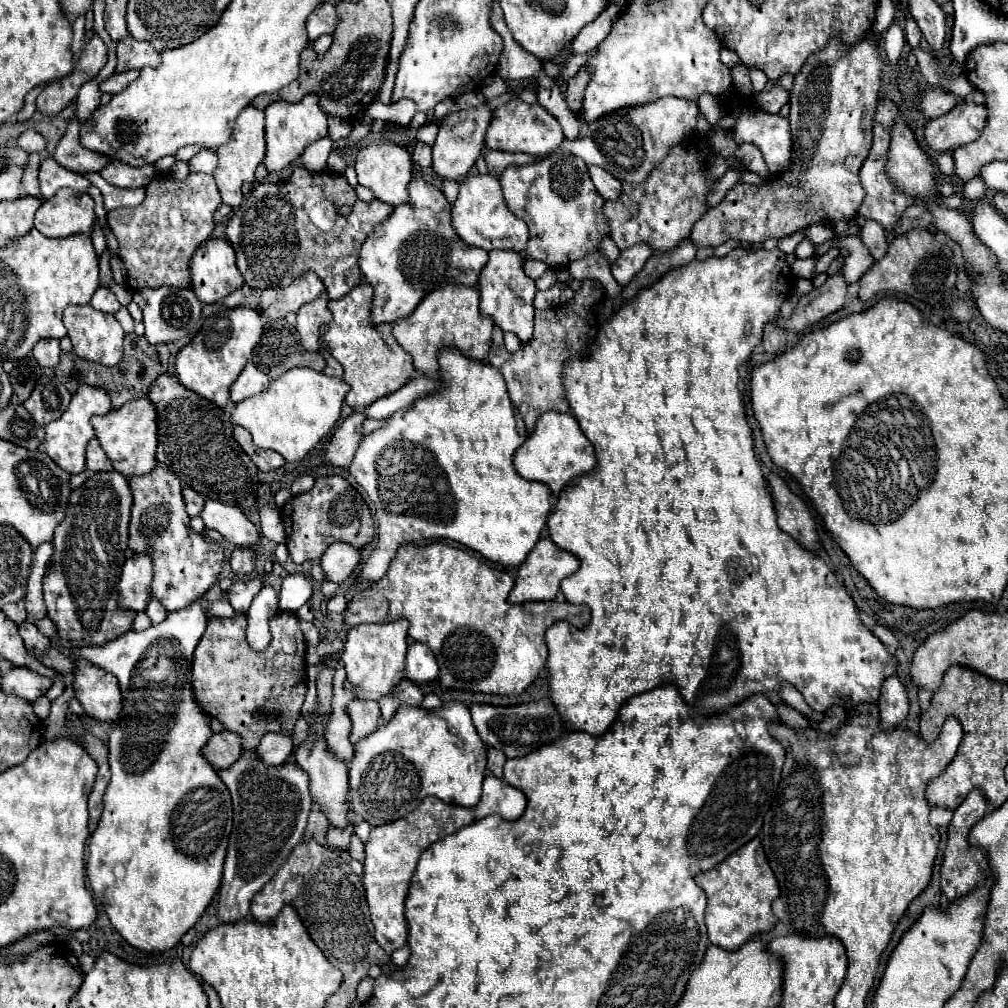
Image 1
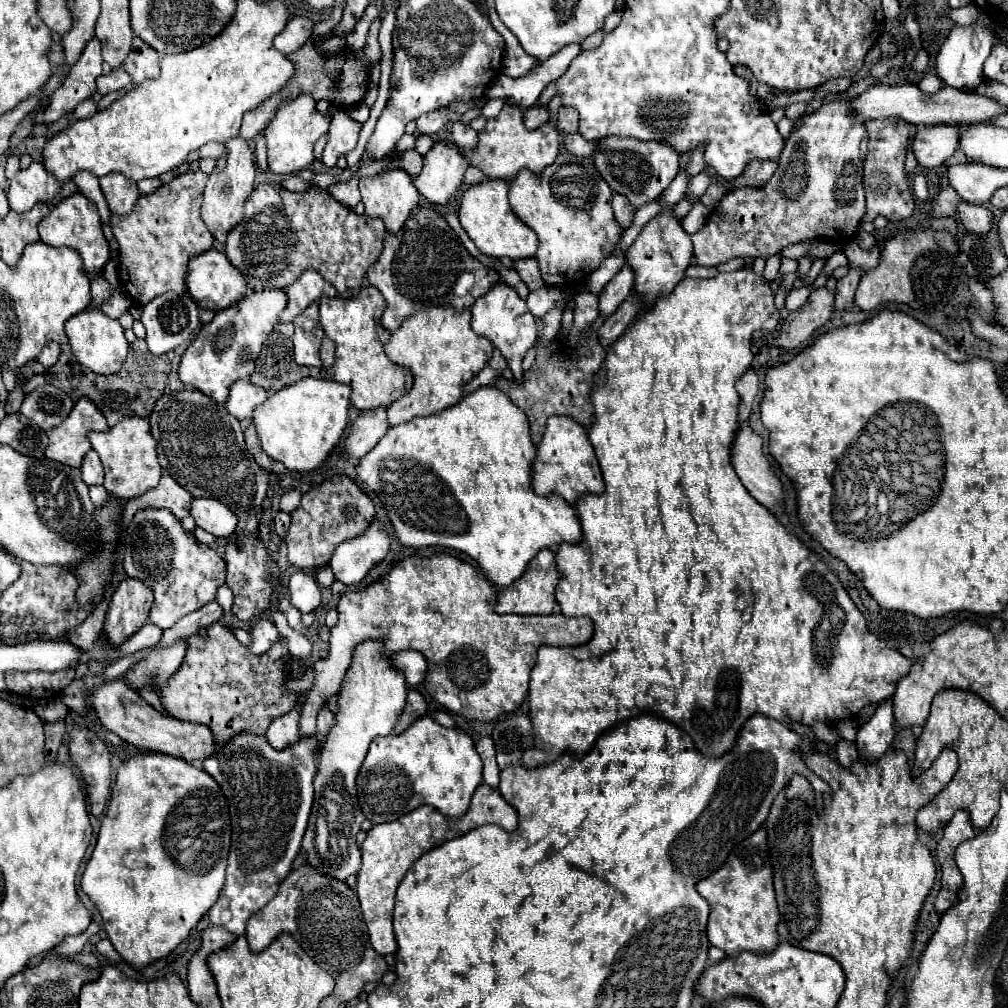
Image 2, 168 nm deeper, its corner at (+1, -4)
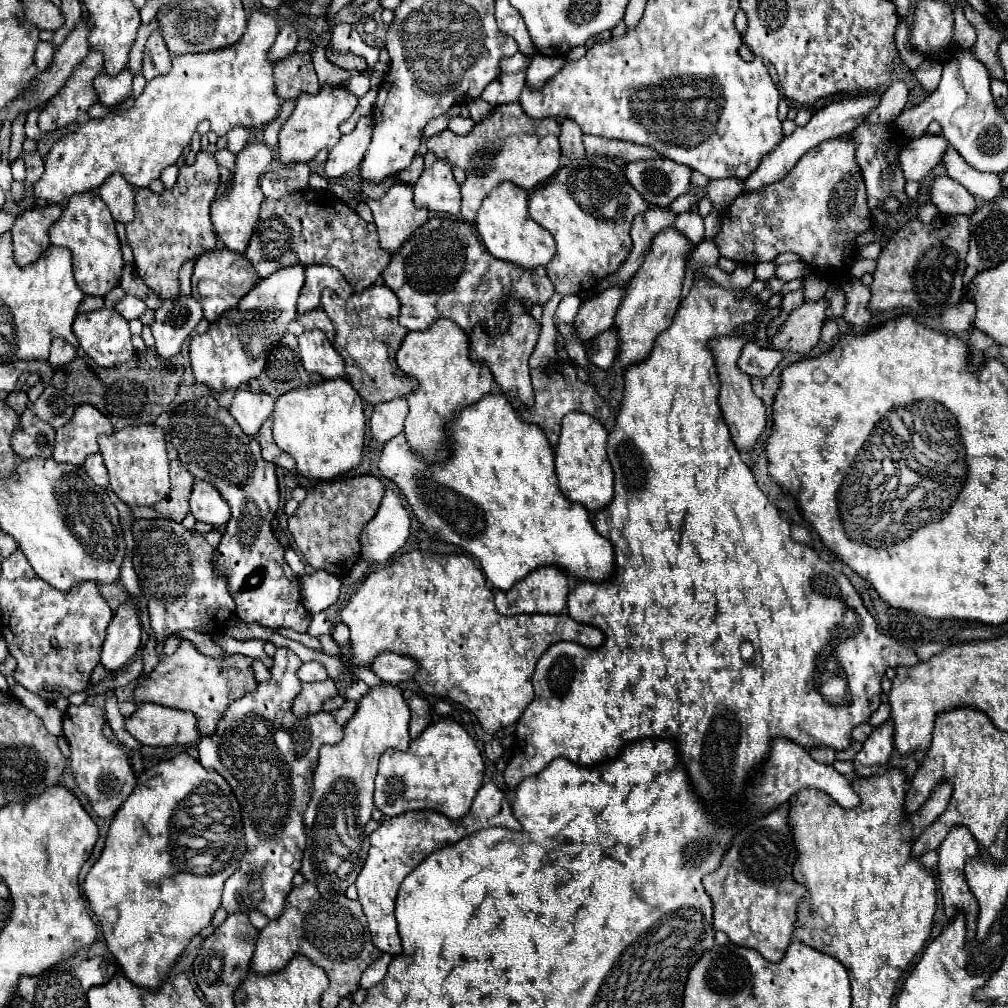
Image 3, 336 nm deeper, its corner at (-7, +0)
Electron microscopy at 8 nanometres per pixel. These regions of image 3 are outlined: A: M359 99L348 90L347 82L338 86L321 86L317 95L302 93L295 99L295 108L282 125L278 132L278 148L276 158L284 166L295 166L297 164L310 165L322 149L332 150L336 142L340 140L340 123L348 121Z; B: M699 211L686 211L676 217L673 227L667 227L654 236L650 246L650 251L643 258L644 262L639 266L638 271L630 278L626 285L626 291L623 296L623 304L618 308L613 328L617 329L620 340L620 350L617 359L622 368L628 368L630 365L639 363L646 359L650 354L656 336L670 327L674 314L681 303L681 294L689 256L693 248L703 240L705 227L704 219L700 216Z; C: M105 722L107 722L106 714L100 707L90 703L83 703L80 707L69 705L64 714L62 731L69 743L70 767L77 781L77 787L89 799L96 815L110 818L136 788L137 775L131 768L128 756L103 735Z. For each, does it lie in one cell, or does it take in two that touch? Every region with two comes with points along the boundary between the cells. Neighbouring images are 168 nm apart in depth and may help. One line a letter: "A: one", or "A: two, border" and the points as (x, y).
A: one
B: two, border (673, 227), (677, 228), (693, 247)
C: one

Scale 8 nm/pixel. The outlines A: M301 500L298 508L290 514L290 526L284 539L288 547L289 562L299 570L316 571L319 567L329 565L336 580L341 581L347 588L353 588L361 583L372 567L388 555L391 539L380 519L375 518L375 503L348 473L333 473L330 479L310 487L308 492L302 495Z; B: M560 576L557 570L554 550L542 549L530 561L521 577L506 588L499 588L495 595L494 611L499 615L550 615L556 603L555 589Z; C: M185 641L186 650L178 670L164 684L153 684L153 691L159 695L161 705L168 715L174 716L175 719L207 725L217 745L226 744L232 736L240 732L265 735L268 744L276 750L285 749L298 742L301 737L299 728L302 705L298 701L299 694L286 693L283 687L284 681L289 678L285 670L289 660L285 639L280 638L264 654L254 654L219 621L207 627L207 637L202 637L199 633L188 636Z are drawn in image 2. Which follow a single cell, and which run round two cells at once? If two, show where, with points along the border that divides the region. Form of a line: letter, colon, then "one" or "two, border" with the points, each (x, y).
A: two, border (374, 517), (362, 533), (343, 540), (332, 551), (328, 561), (329, 564)
B: one
C: two, border (297, 699), (284, 714), (274, 718), (269, 723), (265, 734)

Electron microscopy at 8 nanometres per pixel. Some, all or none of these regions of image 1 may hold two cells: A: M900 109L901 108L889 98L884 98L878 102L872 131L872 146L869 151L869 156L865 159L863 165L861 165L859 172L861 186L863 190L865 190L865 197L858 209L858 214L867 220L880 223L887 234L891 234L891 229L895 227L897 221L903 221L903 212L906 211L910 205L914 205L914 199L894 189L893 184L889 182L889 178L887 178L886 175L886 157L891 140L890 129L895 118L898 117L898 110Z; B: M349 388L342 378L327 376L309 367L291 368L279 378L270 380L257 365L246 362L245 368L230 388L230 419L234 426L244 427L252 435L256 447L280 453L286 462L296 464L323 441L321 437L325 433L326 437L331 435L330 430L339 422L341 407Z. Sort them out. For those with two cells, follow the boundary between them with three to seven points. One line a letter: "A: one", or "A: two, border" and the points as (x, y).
A: one
B: two, border (270, 380), (264, 389), (231, 404)

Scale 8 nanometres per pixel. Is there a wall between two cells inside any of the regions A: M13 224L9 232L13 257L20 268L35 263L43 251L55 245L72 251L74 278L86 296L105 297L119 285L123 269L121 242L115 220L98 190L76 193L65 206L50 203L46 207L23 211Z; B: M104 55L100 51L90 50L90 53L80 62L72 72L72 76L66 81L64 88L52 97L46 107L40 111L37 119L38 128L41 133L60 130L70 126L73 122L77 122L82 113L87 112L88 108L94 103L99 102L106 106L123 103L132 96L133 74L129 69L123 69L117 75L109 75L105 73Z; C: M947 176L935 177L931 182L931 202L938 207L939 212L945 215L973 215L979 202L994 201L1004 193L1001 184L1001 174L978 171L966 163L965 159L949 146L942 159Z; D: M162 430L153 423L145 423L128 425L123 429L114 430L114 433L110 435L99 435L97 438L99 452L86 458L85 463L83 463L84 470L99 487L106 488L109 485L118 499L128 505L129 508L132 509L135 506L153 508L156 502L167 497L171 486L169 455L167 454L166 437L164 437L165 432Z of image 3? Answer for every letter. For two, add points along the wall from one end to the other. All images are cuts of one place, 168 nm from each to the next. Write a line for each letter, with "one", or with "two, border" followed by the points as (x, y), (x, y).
A: two, border (63, 206), (61, 214), (48, 229), (48, 238), (51, 244)
B: two, border (104, 72), (100, 72), (92, 81), (98, 101)
C: two, border (947, 176), (959, 182), (979, 201)
D: two, border (98, 452), (101, 454), (105, 464), (109, 484)

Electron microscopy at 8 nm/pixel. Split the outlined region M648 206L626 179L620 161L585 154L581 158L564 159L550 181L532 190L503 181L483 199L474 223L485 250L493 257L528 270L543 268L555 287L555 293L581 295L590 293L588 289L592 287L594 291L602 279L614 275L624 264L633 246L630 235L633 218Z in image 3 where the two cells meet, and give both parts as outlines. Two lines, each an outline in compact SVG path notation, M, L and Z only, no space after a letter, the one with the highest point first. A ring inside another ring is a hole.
M587 154L581 158L564 159L550 181L529 190L527 204L533 221L554 237L556 253L543 270L553 283L555 293L562 296L590 293L588 289L593 287L594 291L602 279L615 274L633 246L630 235L633 218L649 206L626 179L620 161Z
M503 181L483 199L475 219L475 230L482 236L483 246L496 259L512 262L524 269L544 268L556 253L554 237L533 221L528 212L529 190L511 181Z

